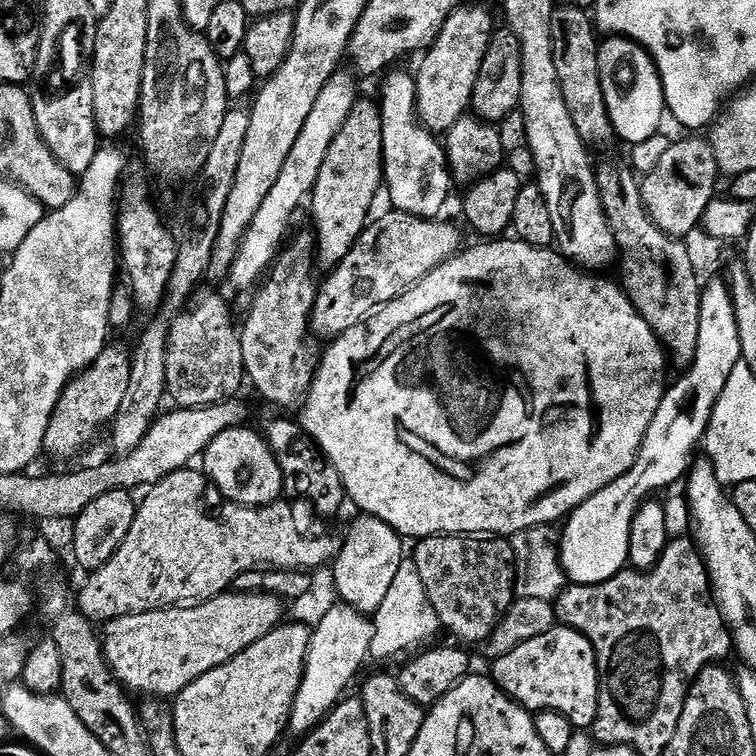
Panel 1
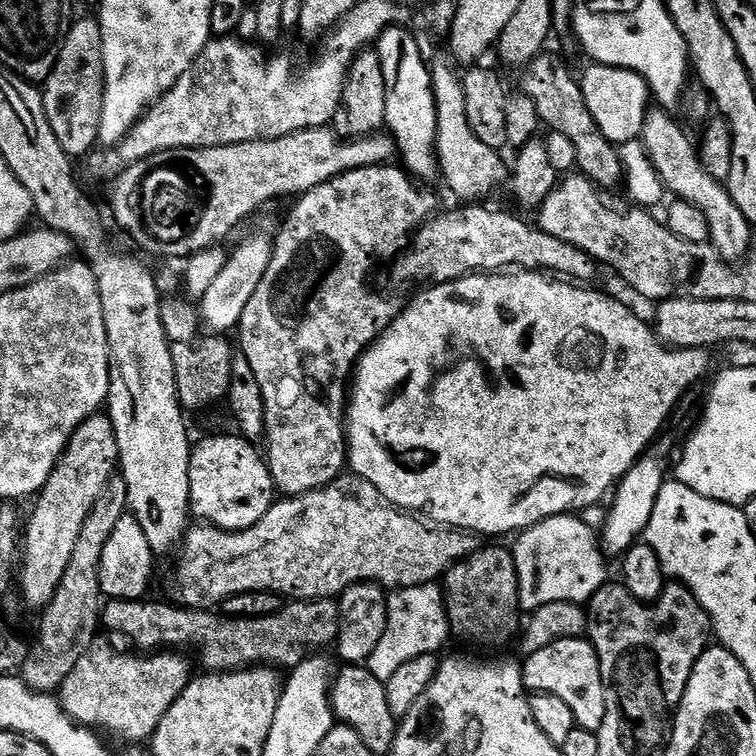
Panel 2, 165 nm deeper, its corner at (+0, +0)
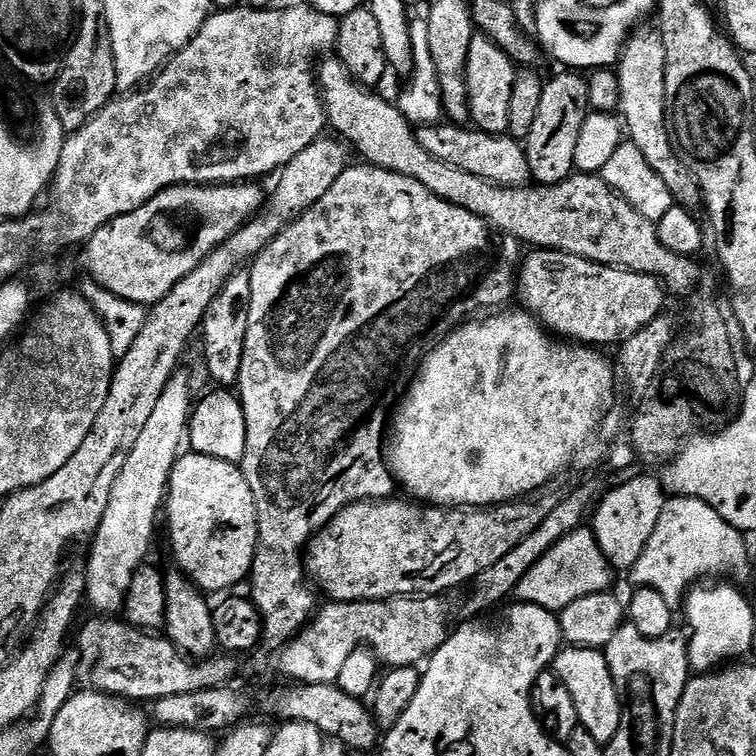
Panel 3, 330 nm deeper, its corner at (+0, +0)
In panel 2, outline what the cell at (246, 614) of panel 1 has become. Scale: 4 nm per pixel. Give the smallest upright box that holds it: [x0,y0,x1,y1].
[58,642,190,746]

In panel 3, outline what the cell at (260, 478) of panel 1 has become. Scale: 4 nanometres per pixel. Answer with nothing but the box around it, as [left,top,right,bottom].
[166,451,259,594]

